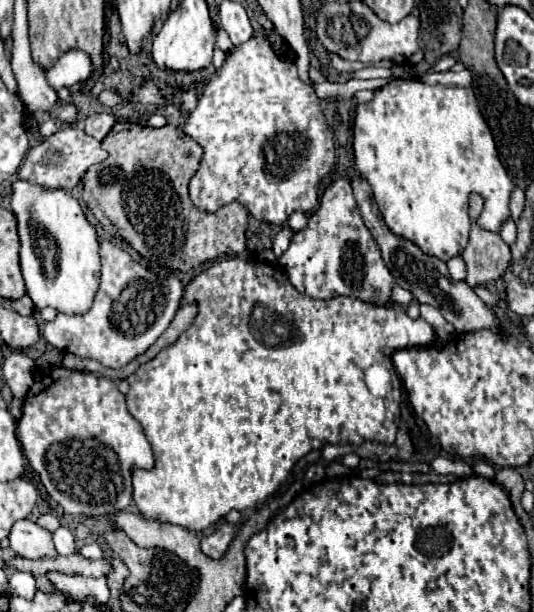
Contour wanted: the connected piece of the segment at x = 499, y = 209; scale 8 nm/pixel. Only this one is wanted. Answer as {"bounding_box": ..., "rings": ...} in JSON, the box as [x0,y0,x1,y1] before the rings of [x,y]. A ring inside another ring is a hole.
{"bounding_box":[353,78,515,260],"rings":[[[395,78],[391,80],[387,86],[379,88],[375,92],[375,98],[367,104],[359,104],[357,110],[355,110],[355,138],[353,138],[353,150],[355,150],[355,164],[357,164],[357,170],[361,172],[361,176],[369,182],[371,190],[373,190],[373,198],[379,206],[379,212],[385,220],[385,224],[389,226],[389,230],[401,238],[407,238],[411,240],[413,244],[417,244],[425,254],[429,256],[437,256],[441,260],[449,260],[457,254],[463,252],[463,248],[467,246],[467,240],[469,240],[469,212],[467,212],[467,198],[471,192],[477,192],[481,194],[481,198],[485,200],[485,206],[483,206],[483,212],[481,216],[477,218],[477,224],[483,228],[483,230],[489,230],[489,232],[499,232],[501,224],[511,216],[509,212],[509,194],[513,192],[515,184],[511,182],[511,178],[507,176],[501,160],[497,158],[497,148],[495,148],[495,142],[493,142],[493,136],[491,136],[491,130],[489,126],[485,124],[479,108],[477,108],[477,100],[475,100],[475,94],[471,88],[459,88],[459,86],[431,86],[431,84],[425,84],[425,82],[419,82],[419,80],[403,80],[403,78]]]}

